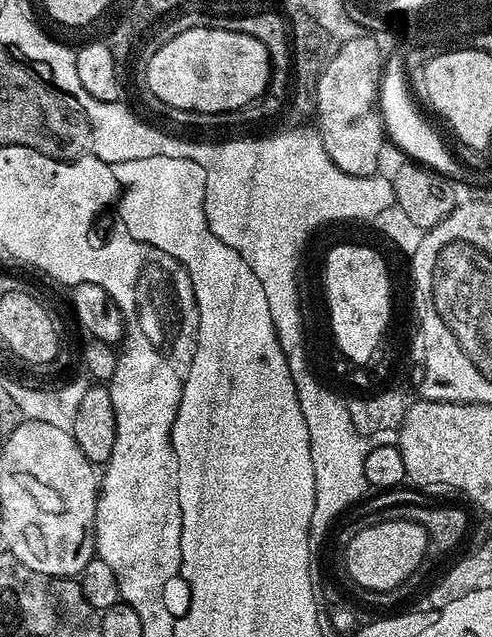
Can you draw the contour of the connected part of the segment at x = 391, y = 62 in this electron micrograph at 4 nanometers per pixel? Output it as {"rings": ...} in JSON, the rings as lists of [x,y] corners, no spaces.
{"rings":[[[397,53],[390,54],[384,60],[383,74],[379,84],[379,110],[388,138],[395,146],[406,151],[411,158],[416,159],[418,163],[423,163],[433,171],[438,171],[440,175],[444,175],[458,184],[471,182],[472,169],[464,167],[455,156],[445,152],[444,137],[437,132],[436,125],[417,108],[416,101],[409,96],[409,90],[411,90],[411,84],[406,75],[404,58]]]}

